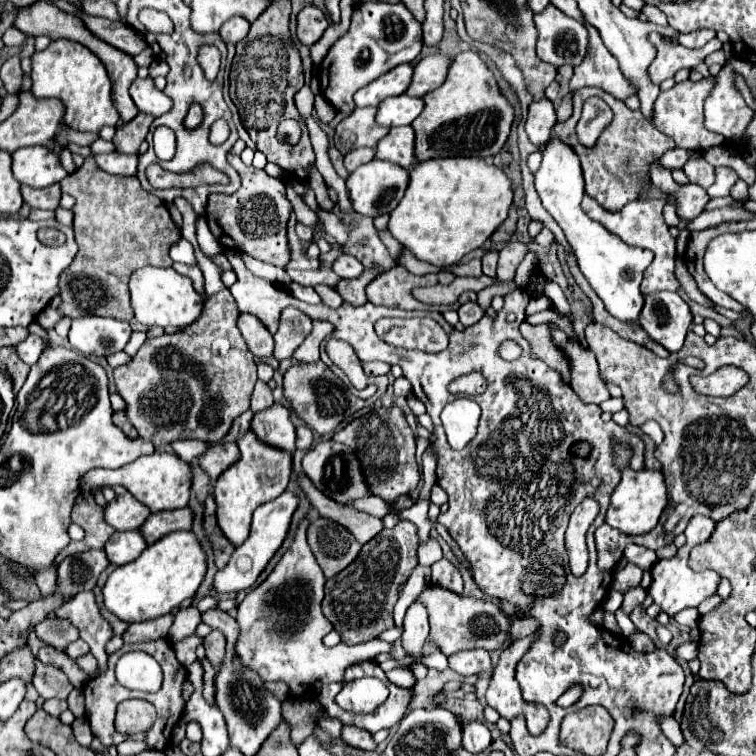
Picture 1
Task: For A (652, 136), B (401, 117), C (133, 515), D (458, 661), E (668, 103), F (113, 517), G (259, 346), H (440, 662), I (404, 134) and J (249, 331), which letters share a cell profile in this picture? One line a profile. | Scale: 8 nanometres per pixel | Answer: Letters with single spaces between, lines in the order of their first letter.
A
B
C F
D
E
G J
H
I

